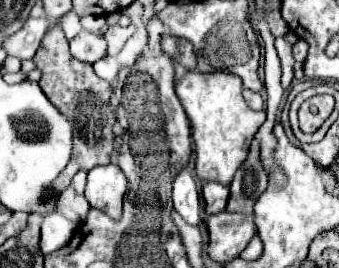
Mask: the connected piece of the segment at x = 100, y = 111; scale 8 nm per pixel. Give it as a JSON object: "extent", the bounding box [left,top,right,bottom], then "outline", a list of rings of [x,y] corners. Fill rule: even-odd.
{"extent":[33,28,117,196],"outline":[[[53,28],[47,32],[45,40],[41,42],[41,48],[37,50],[33,58],[35,66],[41,70],[39,86],[45,92],[45,96],[51,100],[51,104],[67,116],[67,120],[73,124],[73,154],[71,160],[55,180],[53,180],[53,194],[59,196],[69,184],[71,178],[79,170],[91,170],[99,164],[109,164],[109,156],[115,152],[115,134],[113,126],[117,122],[115,110],[111,108],[111,96],[113,88],[107,80],[99,78],[93,72],[91,64],[81,64],[75,60],[69,52],[69,42],[63,36],[61,28]]]}

